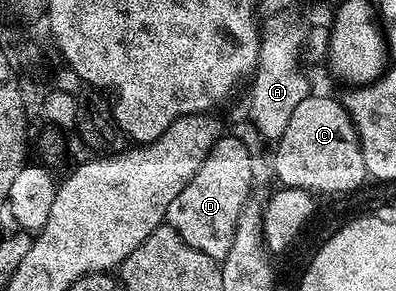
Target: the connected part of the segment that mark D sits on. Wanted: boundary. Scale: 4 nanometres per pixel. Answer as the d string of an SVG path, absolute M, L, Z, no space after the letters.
M228 133L222 134L218 138L217 144L209 150L209 155L199 165L199 169L195 173L195 177L191 177L191 181L179 193L179 197L175 197L175 201L171 201L171 205L165 214L168 226L175 229L175 233L179 233L179 237L183 237L183 241L187 241L187 245L191 245L191 249L199 249L199 253L207 253L207 257L216 259L218 261L227 257L227 249L231 249L231 241L235 237L235 227L239 221L239 215L243 213L243 209L250 202L249 199L249 186L253 183L253 155L249 152L249 147L241 139L236 139L233 135Z

